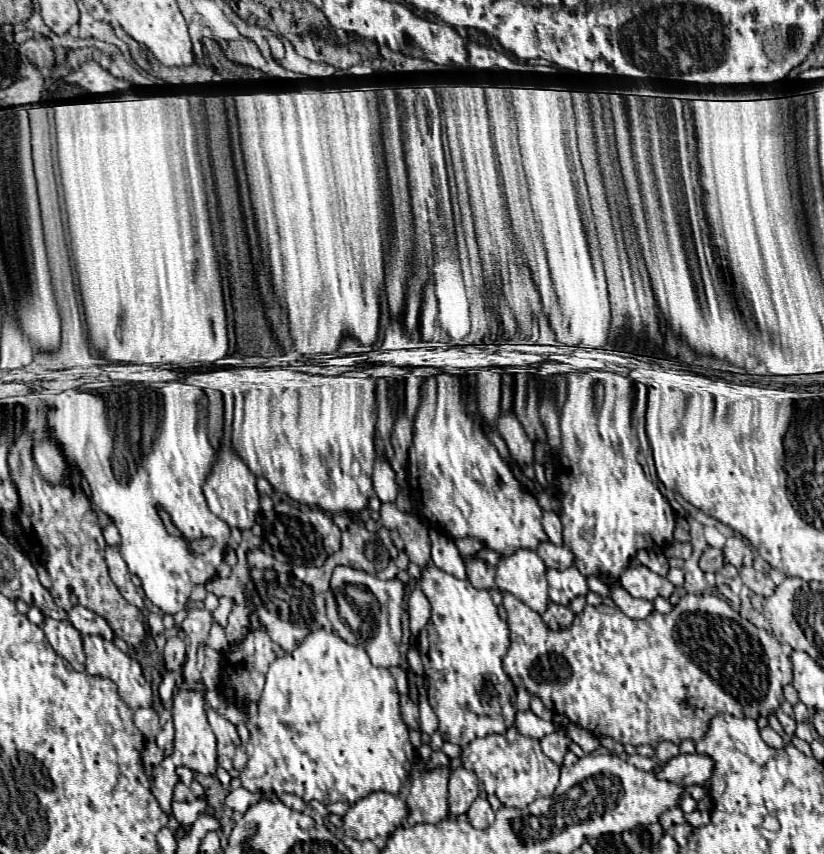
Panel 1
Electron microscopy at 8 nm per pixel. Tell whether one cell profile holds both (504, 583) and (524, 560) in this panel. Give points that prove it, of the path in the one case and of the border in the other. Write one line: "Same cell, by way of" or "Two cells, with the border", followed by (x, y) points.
Same cell, by way of (506, 584)

